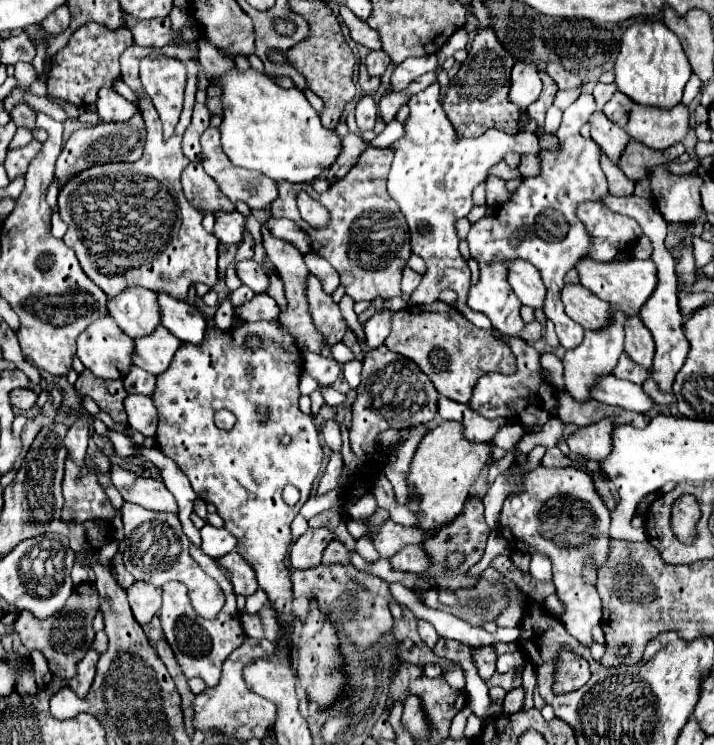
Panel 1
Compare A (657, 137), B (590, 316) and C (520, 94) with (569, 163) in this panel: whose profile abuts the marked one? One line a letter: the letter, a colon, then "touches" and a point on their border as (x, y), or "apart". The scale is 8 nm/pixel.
A: apart
B: touches (567, 313)
C: apart

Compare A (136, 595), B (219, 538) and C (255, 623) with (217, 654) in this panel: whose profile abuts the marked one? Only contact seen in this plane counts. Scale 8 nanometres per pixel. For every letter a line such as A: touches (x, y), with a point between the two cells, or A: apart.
A: touches (162, 600)
B: touches (207, 554)
C: touches (242, 625)

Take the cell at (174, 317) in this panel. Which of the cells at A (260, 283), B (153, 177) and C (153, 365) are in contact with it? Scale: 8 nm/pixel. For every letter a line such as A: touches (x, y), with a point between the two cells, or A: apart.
A: apart
B: touches (171, 295)
C: touches (171, 332)

